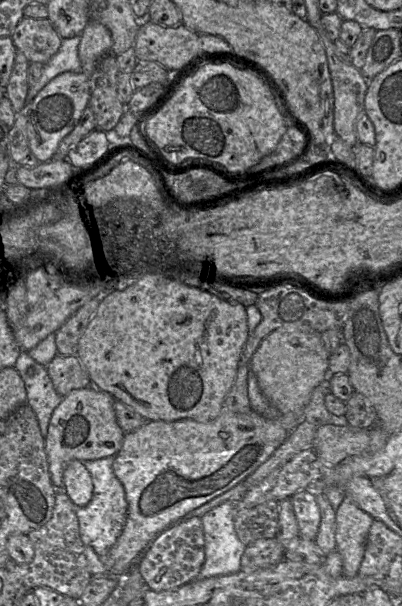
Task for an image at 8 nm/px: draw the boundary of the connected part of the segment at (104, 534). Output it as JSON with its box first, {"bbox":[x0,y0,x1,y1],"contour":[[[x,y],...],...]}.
{"bbox":[75,457,128,556],"contour":[[[114,457],[82,462],[91,474],[94,490],[93,497],[86,506],[75,506],[80,535],[85,546],[92,547],[99,556],[104,556],[115,544],[126,521],[128,503],[125,490],[123,484],[113,472]]]}

